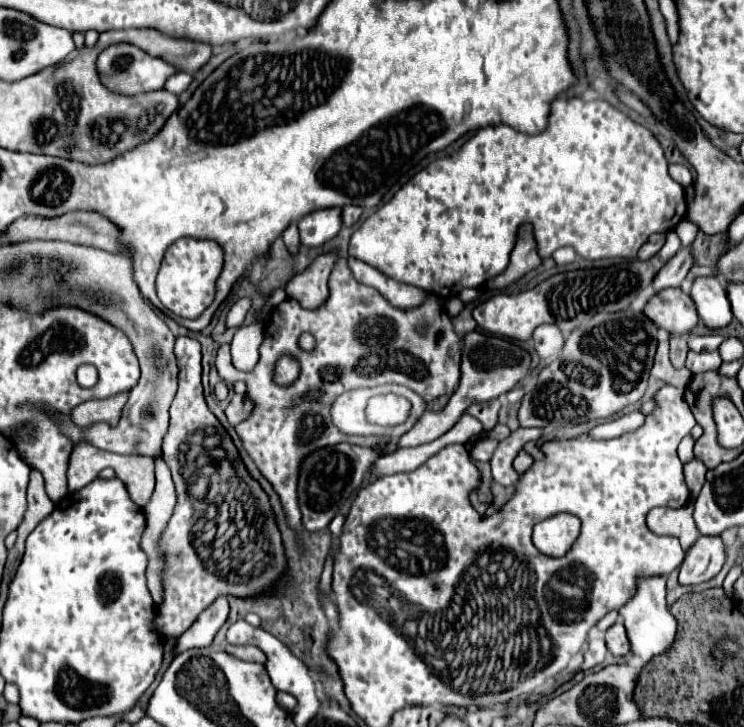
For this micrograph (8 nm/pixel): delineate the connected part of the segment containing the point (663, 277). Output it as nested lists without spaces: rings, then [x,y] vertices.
[[[683,247],[675,253],[675,257],[671,257],[665,267],[655,275],[653,279],[653,289],[655,293],[659,293],[659,289],[667,289],[667,287],[681,287],[681,281],[685,279],[687,271],[691,269],[691,249]]]

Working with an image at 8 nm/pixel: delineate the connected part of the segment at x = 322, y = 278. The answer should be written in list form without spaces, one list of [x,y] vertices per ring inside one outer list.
[[[321,255],[307,267],[303,273],[297,273],[285,287],[287,295],[297,299],[303,307],[315,309],[327,299],[327,279],[331,267],[335,263],[335,255]]]

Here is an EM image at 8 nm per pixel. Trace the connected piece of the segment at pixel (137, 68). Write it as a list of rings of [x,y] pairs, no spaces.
[[[117,43],[117,45],[111,45],[107,47],[99,59],[97,59],[97,71],[99,71],[99,77],[101,77],[101,83],[111,89],[111,91],[117,91],[117,93],[123,93],[123,95],[137,95],[137,93],[143,93],[143,91],[155,91],[155,89],[163,89],[165,81],[169,75],[177,73],[171,65],[167,65],[165,61],[157,59],[157,57],[151,57],[147,55],[145,51],[141,51],[139,47],[135,45],[129,45],[129,43]]]

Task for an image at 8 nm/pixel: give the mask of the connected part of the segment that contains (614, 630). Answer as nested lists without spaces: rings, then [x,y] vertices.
[[[615,623],[607,633],[605,633],[605,643],[611,655],[615,657],[623,657],[629,653],[629,641],[625,635],[625,627],[623,623]]]

